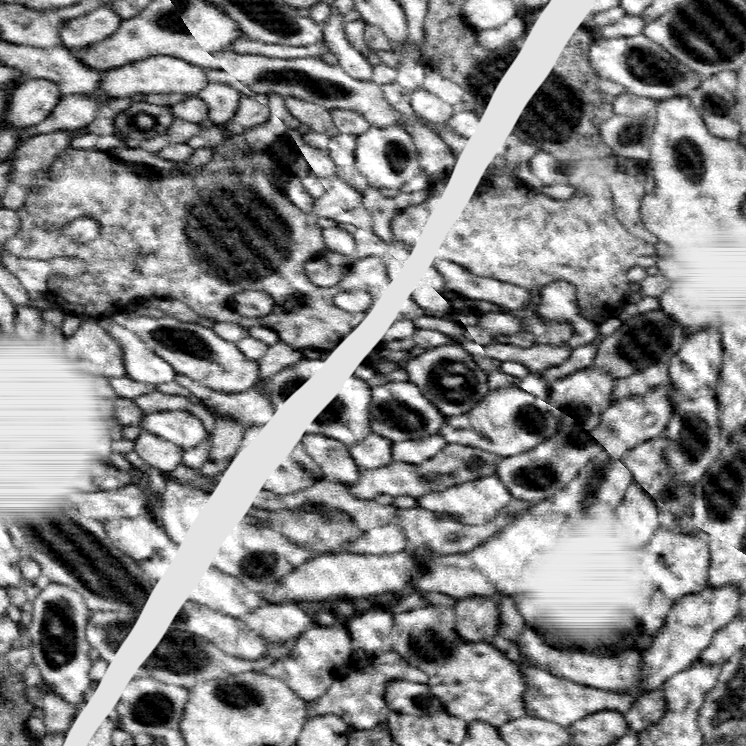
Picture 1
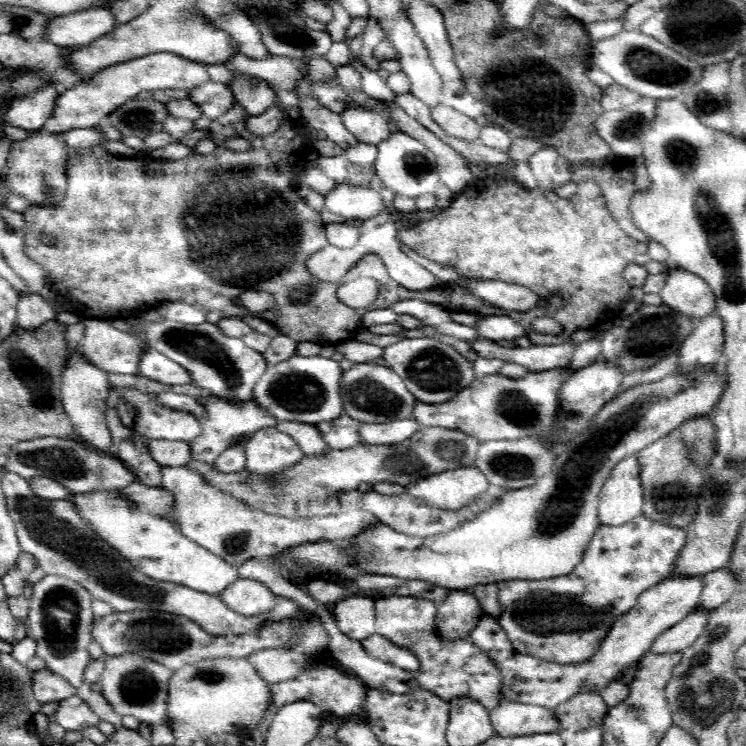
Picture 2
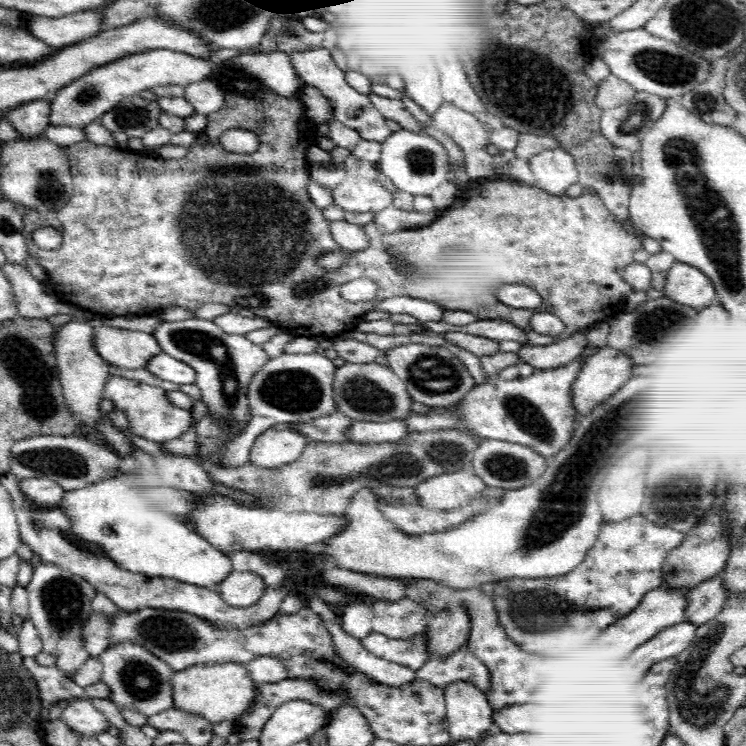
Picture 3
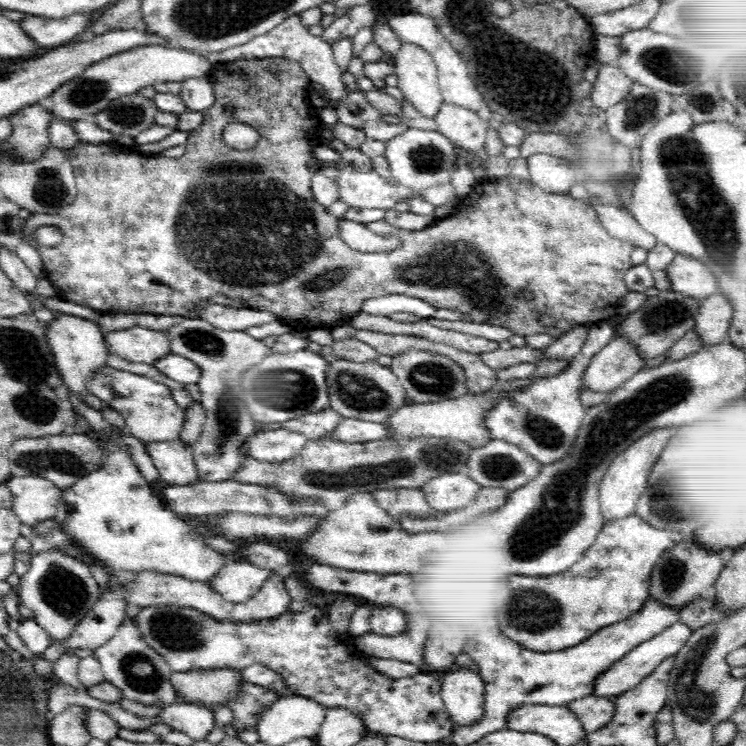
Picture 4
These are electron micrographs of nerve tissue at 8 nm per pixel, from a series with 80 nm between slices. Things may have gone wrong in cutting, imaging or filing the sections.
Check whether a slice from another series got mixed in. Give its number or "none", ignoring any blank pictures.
none

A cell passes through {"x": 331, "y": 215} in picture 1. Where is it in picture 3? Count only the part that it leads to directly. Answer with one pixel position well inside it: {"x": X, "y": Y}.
{"x": 354, "y": 195}

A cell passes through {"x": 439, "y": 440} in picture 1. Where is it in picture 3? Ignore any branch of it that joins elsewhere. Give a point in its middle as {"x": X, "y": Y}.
{"x": 384, "y": 432}

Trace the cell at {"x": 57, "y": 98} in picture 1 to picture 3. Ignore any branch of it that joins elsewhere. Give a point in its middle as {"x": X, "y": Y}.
{"x": 30, "y": 120}

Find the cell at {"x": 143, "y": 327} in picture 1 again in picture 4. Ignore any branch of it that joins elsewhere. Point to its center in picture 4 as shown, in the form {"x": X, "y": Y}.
{"x": 224, "y": 356}

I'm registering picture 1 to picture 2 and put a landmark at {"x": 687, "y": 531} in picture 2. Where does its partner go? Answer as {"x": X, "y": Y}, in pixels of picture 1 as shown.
{"x": 707, "y": 547}

